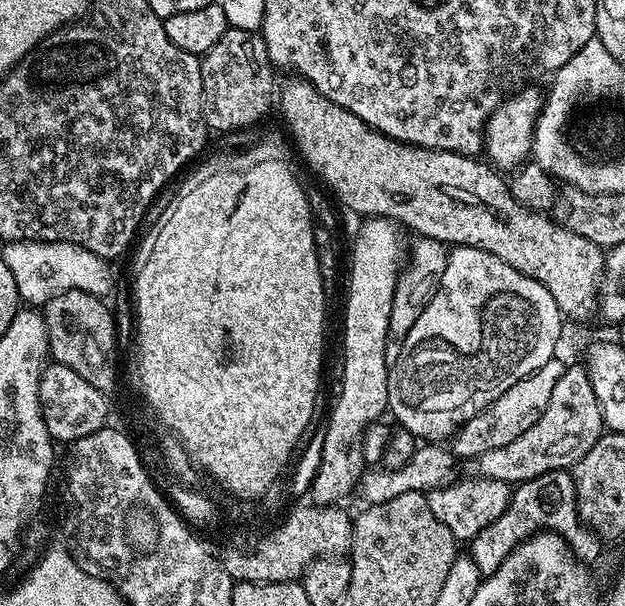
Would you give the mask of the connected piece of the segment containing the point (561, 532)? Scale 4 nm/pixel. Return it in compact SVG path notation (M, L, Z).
M570 470L550 471L518 484L511 492L505 513L501 513L497 521L485 525L485 529L469 541L471 560L481 573L495 571L512 549L540 531L555 532L566 541L575 557L588 565L594 565L603 551L604 540L581 521L575 500L575 481Z

